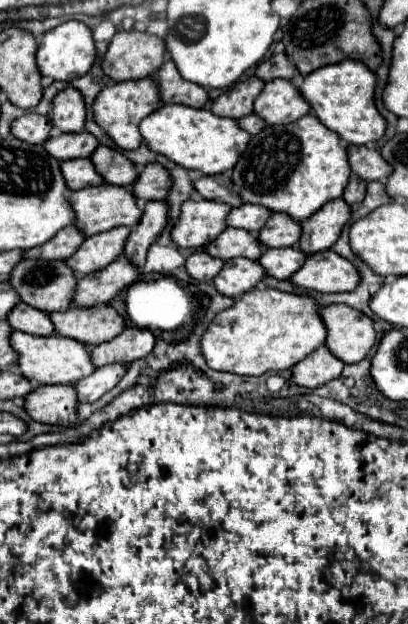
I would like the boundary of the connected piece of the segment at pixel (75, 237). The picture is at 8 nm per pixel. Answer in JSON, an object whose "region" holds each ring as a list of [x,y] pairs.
{"region":[[[69,225],[61,229],[49,243],[25,251],[23,257],[25,259],[45,259],[45,261],[69,259],[69,255],[73,255],[73,251],[77,251],[77,247],[81,247],[83,241],[85,241],[85,235],[75,225]]]}

